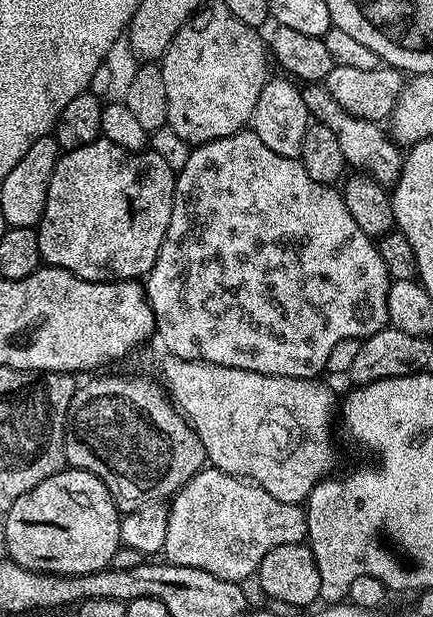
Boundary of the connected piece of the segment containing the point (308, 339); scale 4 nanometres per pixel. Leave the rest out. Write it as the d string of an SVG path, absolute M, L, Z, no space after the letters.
M243 130L232 134L230 137L222 137L219 140L209 141L206 144L199 144L197 147L191 147L188 162L184 162L184 166L176 173L174 181L174 201L172 202L172 222L168 222L168 234L164 238L164 242L160 246L160 254L156 258L154 268L149 276L145 277L144 287L146 289L146 297L148 298L152 310L154 311L154 326L156 329L157 339L162 339L162 344L167 349L169 355L179 356L181 360L203 360L209 364L216 366L228 366L229 368L239 368L240 370L252 370L256 374L272 374L273 376L283 376L284 378L304 378L312 380L321 377L327 371L326 363L328 362L328 354L332 354L332 350L336 346L336 342L341 340L362 340L365 337L376 334L380 329L387 327L388 324L388 290L392 283L392 275L386 269L386 260L378 253L375 241L368 234L364 234L364 230L360 226L356 226L356 221L352 219L352 214L348 214L348 206L344 202L341 191L337 187L329 184L321 184L316 182L316 178L312 178L308 174L308 170L304 170L301 159L284 156L277 147L269 149L264 142L253 132L253 130Z

